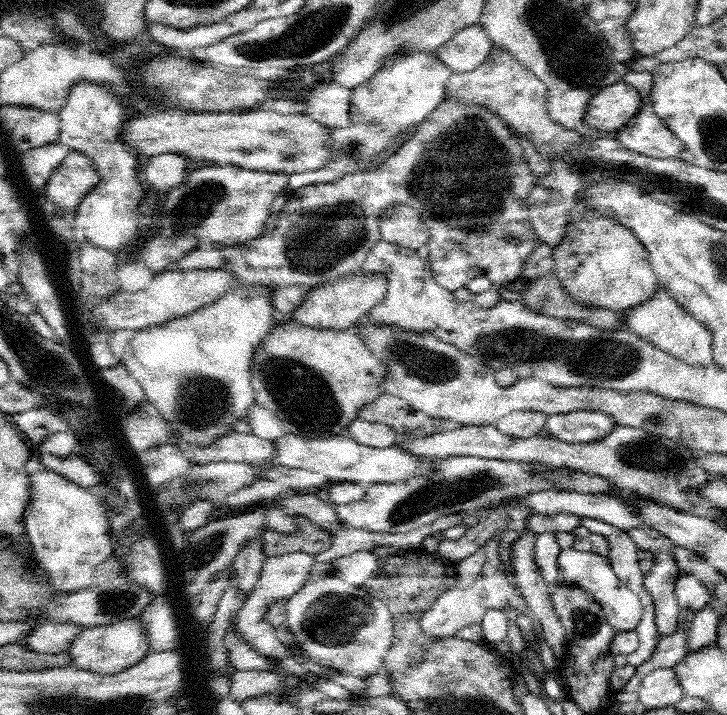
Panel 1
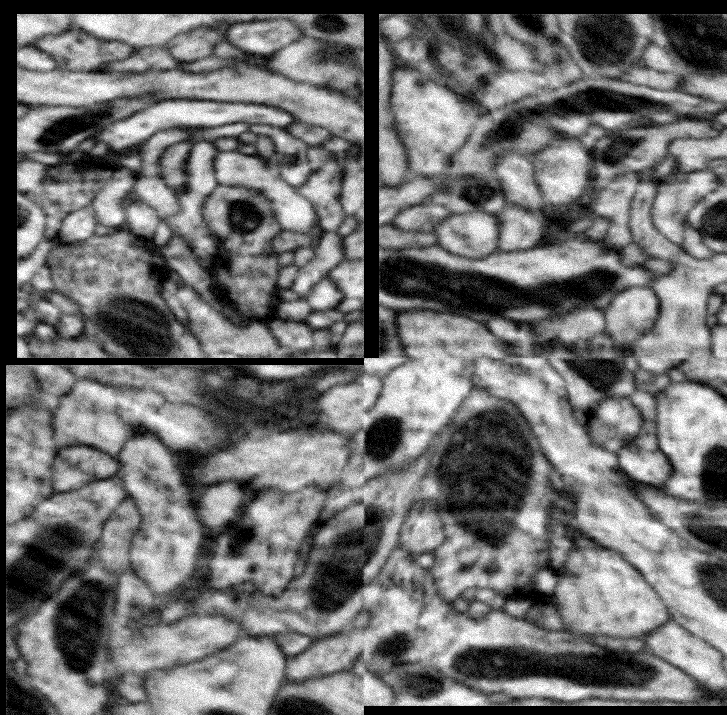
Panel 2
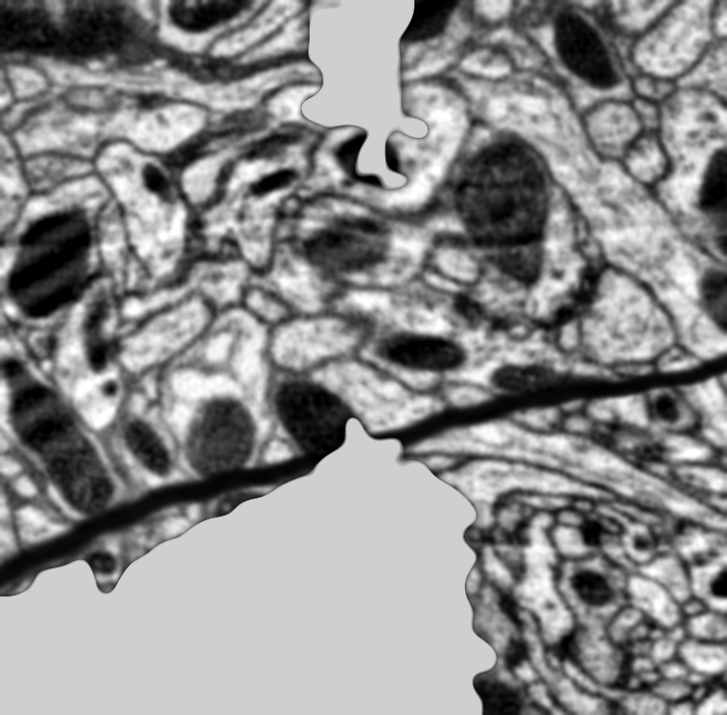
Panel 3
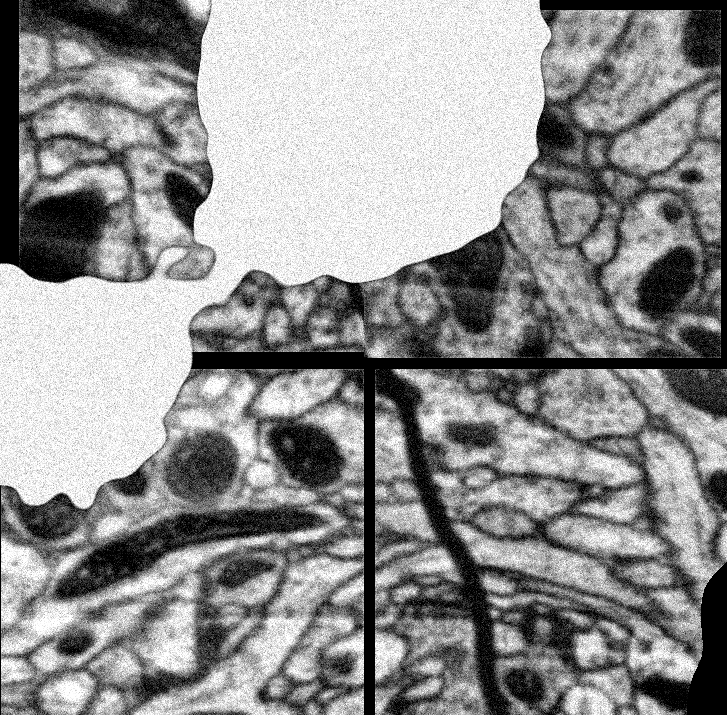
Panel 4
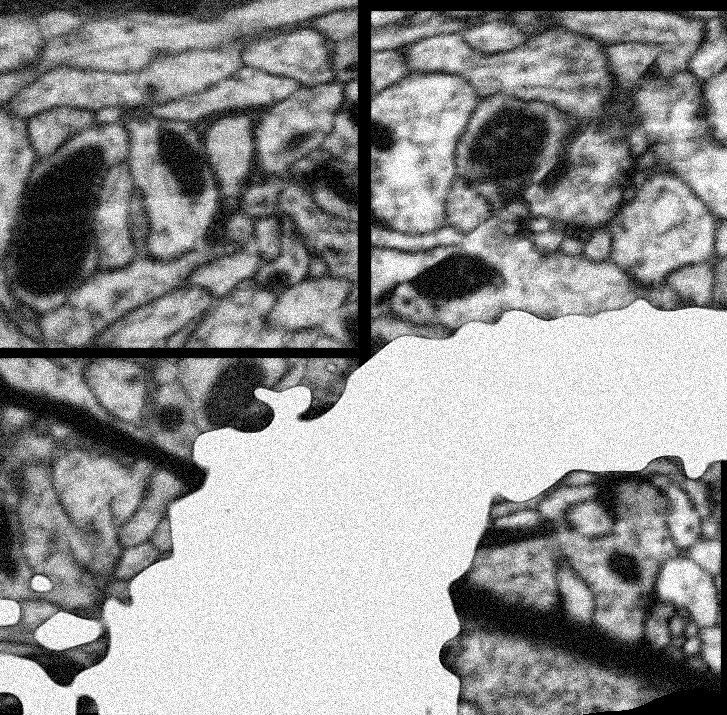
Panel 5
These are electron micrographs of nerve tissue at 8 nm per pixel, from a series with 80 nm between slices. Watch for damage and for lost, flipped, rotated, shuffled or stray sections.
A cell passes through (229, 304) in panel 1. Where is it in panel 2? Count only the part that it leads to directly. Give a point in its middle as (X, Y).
(215, 710)

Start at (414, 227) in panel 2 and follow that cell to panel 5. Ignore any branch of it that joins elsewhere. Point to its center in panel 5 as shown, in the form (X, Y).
(132, 562)

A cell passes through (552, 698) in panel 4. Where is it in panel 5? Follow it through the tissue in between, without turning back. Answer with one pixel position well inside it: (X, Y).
(521, 576)

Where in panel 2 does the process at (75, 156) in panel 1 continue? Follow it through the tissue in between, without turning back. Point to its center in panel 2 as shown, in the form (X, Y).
(122, 525)

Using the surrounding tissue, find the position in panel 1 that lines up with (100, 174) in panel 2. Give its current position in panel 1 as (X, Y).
(447, 569)

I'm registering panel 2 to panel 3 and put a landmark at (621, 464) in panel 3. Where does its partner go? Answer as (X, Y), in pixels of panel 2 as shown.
(277, 81)

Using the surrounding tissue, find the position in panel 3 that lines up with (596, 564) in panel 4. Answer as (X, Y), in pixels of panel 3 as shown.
(624, 466)

